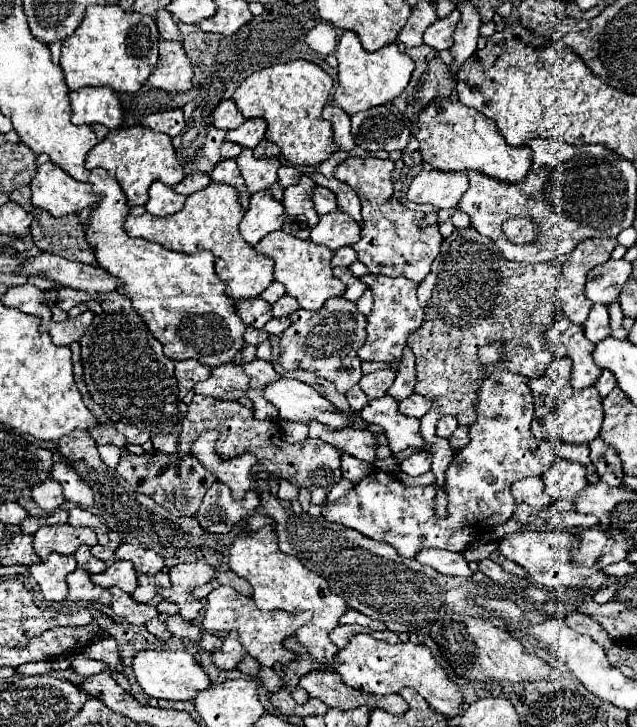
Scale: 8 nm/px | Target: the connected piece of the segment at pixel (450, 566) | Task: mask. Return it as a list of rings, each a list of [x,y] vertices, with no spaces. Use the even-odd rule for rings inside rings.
[[[424,549],[424,551],[418,551],[416,561],[420,561],[422,565],[430,565],[438,573],[444,573],[444,575],[472,577],[468,561],[464,559],[462,553],[452,553],[444,549]]]

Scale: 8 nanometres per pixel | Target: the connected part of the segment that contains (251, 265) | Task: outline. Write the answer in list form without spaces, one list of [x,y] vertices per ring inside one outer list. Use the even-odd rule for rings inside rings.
[[[212,181],[206,189],[188,195],[182,211],[168,217],[152,217],[148,213],[142,213],[138,217],[130,215],[124,223],[124,229],[130,237],[142,237],[160,243],[172,251],[182,251],[182,253],[196,253],[202,249],[212,251],[212,255],[216,257],[216,275],[224,281],[226,295],[232,299],[258,297],[274,281],[272,277],[274,263],[272,259],[256,253],[254,247],[250,247],[240,237],[238,223],[242,217],[244,217],[244,207],[238,203],[236,189]]]

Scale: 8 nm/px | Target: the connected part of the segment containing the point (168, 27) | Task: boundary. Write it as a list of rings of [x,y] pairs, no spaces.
[[[160,11],[156,25],[158,25],[158,31],[160,31],[162,39],[166,39],[166,41],[178,41],[178,43],[184,41],[178,25],[174,23],[174,19],[172,19],[172,15],[168,11]]]

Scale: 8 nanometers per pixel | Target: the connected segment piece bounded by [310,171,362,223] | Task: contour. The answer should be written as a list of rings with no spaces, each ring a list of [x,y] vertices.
[[[316,171],[310,173],[310,177],[312,177],[318,185],[322,185],[322,187],[330,189],[332,193],[336,193],[338,209],[340,209],[340,211],[348,213],[356,223],[362,223],[360,199],[358,199],[358,195],[356,195],[356,191],[354,191],[352,187],[348,187],[346,183],[340,183],[338,179],[326,179],[322,173],[316,173]]]

